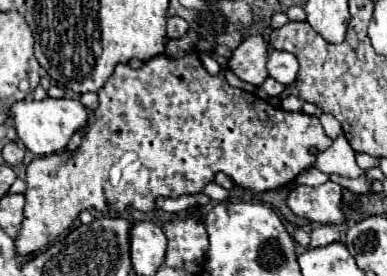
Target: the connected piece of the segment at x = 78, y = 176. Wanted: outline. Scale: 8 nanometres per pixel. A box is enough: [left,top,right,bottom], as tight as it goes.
[16,52,332,254]

